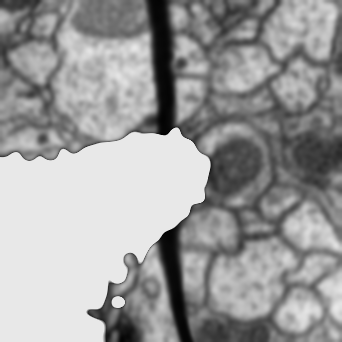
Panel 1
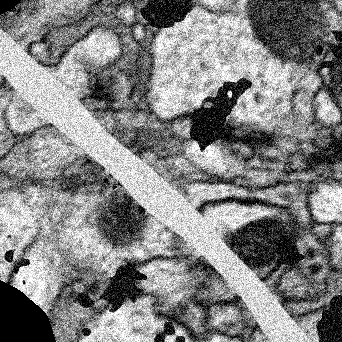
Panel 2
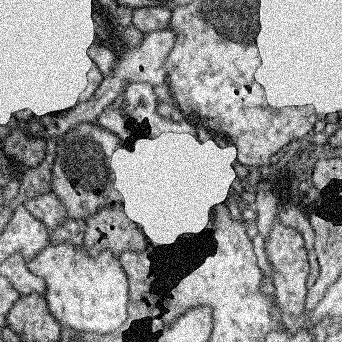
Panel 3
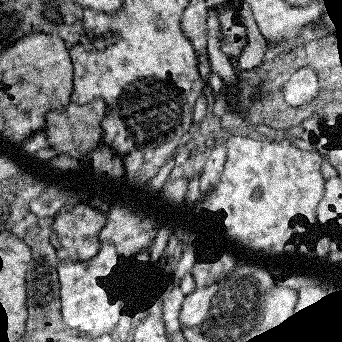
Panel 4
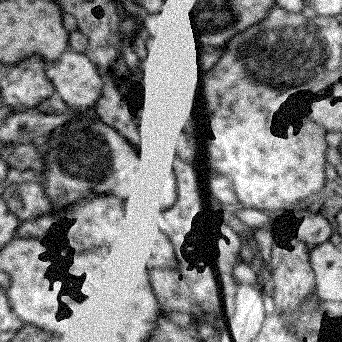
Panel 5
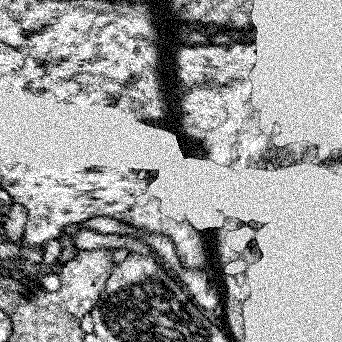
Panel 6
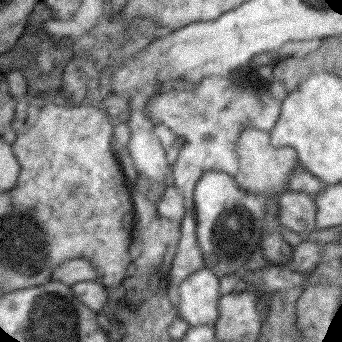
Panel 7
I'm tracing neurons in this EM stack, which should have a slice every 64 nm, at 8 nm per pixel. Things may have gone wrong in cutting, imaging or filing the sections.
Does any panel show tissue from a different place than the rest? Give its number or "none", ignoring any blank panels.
6

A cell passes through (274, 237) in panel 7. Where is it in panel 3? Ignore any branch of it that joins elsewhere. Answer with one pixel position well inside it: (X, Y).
(27, 152)

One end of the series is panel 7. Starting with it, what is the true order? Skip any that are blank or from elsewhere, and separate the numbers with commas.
7, 5, 2, 3, 4, 1

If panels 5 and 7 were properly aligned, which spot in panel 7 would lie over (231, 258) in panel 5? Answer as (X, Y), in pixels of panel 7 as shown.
(169, 95)

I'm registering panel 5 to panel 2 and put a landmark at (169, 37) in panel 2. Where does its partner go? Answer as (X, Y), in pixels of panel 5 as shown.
(314, 169)

